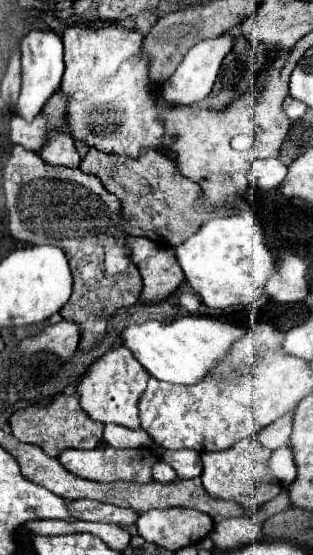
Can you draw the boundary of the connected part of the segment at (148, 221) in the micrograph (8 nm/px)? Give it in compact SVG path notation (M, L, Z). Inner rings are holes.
M88 148L88 154L80 162L80 170L100 178L102 186L114 194L122 208L120 218L124 232L130 236L142 236L158 246L174 246L188 240L206 220L216 216L234 214L234 210L226 212L208 212L200 206L198 186L186 180L174 168L174 162L166 158L160 150L144 150L138 158L106 154L98 148Z

